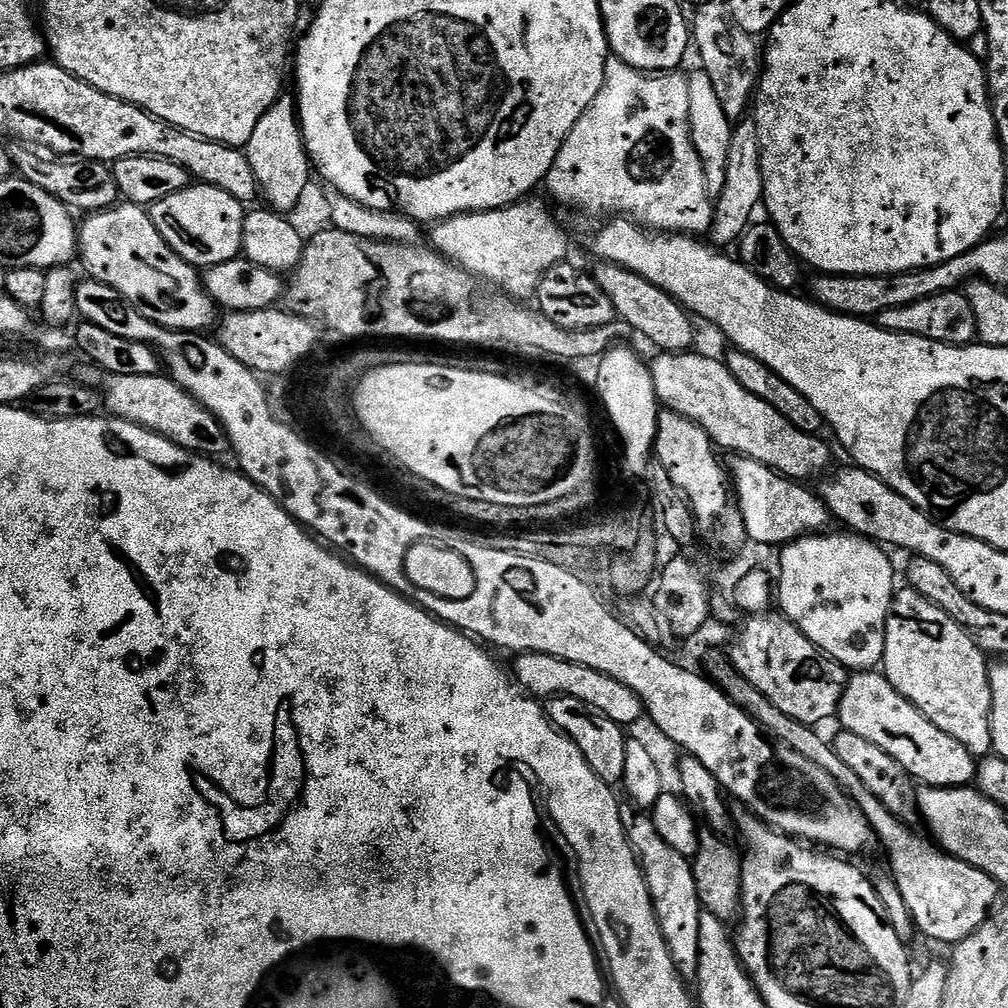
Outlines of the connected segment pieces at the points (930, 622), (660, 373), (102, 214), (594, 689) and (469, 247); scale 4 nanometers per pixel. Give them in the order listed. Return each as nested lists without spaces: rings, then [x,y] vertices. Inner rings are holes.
[[[907,586],[893,595],[884,635],[884,677],[938,730],[962,742],[974,758],[993,751],[989,667],[985,653],[941,608]]]
[[[660,352],[657,360],[651,361],[656,399],[667,411],[694,422],[711,438],[713,445],[729,448],[729,453],[737,456],[754,458],[789,480],[808,482],[811,476],[819,477],[829,471],[832,452],[826,441],[819,440],[819,435],[798,430],[774,406],[750,394],[730,374],[723,359],[699,356],[698,352]]]
[[[117,202],[112,205],[110,208],[103,208],[100,212],[93,212],[91,214],[85,215],[83,217],[83,222],[79,225],[78,228],[78,260],[79,263],[84,263],[84,268],[91,279],[102,282],[106,286],[110,286],[114,290],[118,290],[118,294],[122,294],[122,298],[128,301],[129,304],[136,305],[136,308],[143,314],[143,316],[148,319],[150,322],[154,322],[158,326],[163,328],[170,328],[174,332],[194,332],[197,334],[203,333],[204,328],[211,329],[213,325],[217,323],[218,315],[218,305],[214,303],[212,299],[208,296],[207,292],[204,291],[202,287],[202,276],[197,269],[193,268],[192,265],[186,263],[184,259],[177,254],[167,242],[162,238],[162,234],[158,234],[158,230],[154,226],[151,215],[141,205],[138,204],[129,204],[127,202]]]
[[[526,652],[515,657],[515,679],[525,692],[536,698],[551,698],[554,696],[570,696],[586,702],[594,710],[598,710],[610,722],[621,726],[636,724],[645,715],[644,704],[640,696],[630,690],[630,686],[622,686],[614,678],[602,674],[598,670],[590,670],[590,666],[582,666],[574,662],[566,662],[562,658],[554,658],[537,652]]]
[[[521,202],[489,212],[463,212],[433,223],[431,247],[442,253],[477,281],[489,280],[513,300],[533,299],[542,278],[556,264],[565,263],[568,256],[568,236],[558,221],[540,204]]]

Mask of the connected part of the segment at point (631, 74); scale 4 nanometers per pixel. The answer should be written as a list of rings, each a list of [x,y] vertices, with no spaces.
[[[609,58],[604,67],[604,77],[602,78],[602,90],[598,90],[598,98],[590,102],[590,106],[578,118],[574,130],[562,142],[562,150],[558,150],[558,158],[554,158],[554,166],[550,166],[546,189],[560,204],[565,204],[568,208],[577,208],[580,212],[585,212],[588,216],[611,217],[619,214],[624,218],[631,218],[637,224],[655,230],[660,234],[700,234],[696,232],[711,233],[712,230],[712,210],[714,207],[713,197],[708,195],[706,190],[706,174],[702,170],[702,160],[698,158],[698,150],[694,150],[694,142],[690,134],[690,122],[688,114],[690,112],[690,94],[688,90],[688,77],[679,71],[673,70],[663,74],[649,74],[639,72],[637,68],[632,68],[626,62]]]

